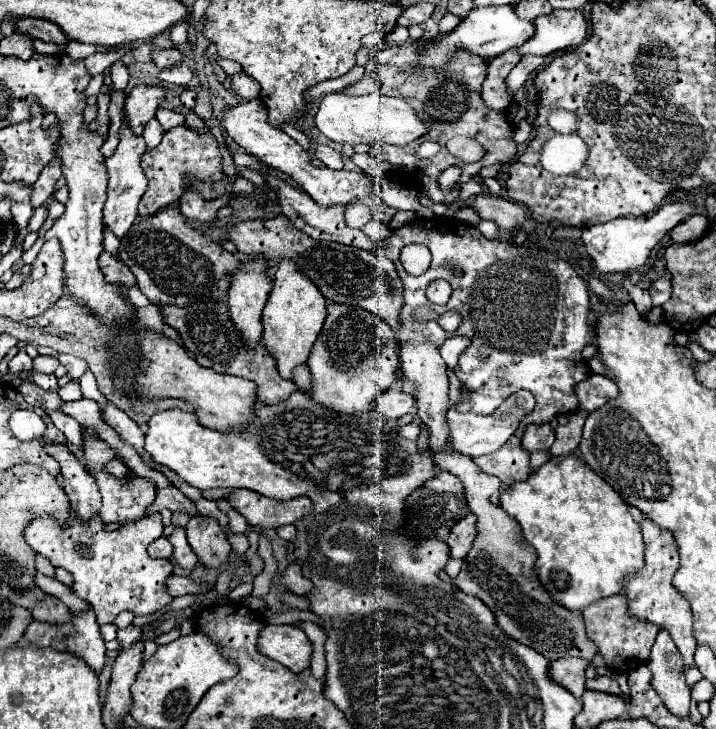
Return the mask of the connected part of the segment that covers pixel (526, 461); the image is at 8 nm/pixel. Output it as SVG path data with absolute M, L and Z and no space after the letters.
M512 436L508 442L494 454L472 458L486 474L498 476L502 484L510 486L512 482L520 482L530 474L530 454L522 448L520 438Z

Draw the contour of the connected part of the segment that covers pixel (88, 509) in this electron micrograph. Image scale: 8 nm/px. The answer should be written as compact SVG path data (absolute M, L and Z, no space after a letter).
M40 442L44 450L58 460L62 474L62 488L70 500L70 508L84 520L100 512L100 492L96 480L84 470L82 462L72 454L68 444Z

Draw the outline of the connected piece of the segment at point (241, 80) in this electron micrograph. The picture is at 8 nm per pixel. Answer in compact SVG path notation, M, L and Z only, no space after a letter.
M246 72L232 76L230 84L232 84L232 92L244 100L254 100L260 96L260 84L252 76L248 76Z

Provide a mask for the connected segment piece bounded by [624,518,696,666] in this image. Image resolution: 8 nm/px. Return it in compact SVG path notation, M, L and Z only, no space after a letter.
M644 518L642 522L642 536L646 544L644 566L636 574L624 578L624 596L628 600L628 614L636 620L650 622L660 630L666 630L672 636L674 644L678 646L684 666L692 666L696 650L696 640L692 638L692 610L690 604L672 586L672 578L680 562L676 554L676 544L672 542L672 534L668 534L668 530L660 530L660 526L648 522L648 518Z

